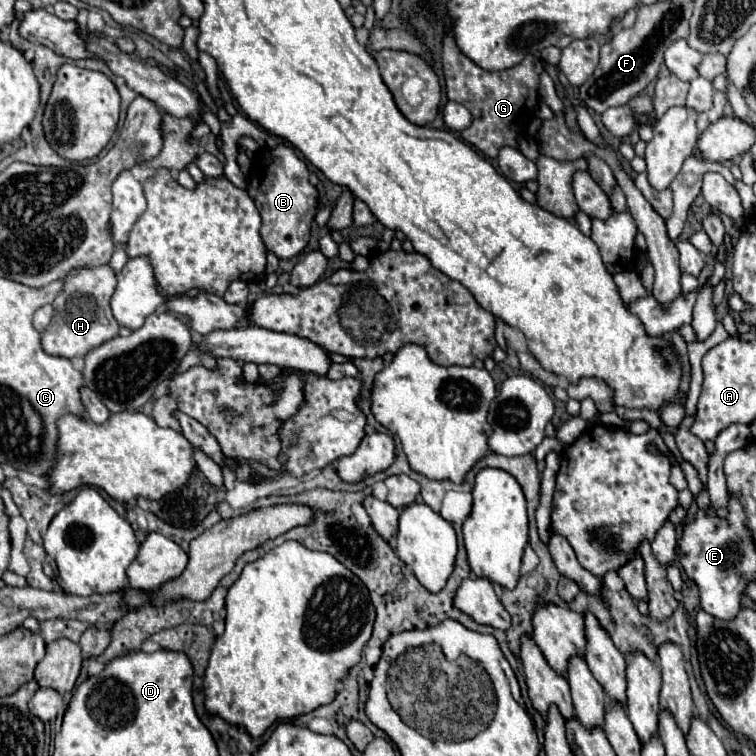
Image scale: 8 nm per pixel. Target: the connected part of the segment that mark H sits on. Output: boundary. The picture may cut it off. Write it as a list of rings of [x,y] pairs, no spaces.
[[[110,266],[78,268],[64,278],[64,290],[54,300],[54,316],[50,326],[42,332],[42,350],[52,356],[74,358],[86,356],[86,350],[94,350],[102,342],[114,338],[120,330],[110,312],[110,296],[116,290],[116,274]]]

